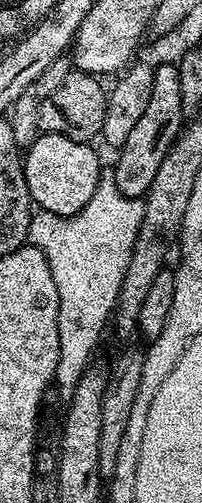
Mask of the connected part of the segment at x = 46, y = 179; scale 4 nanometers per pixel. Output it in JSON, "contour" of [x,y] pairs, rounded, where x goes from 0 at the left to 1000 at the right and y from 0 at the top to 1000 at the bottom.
{"contour":[[[292,264],[188,266],[183,278],[119,302],[114,322],[144,394],[198,417],[366,427],[450,400],[510,338],[495,312],[450,294],[436,282],[351,278]]]}

